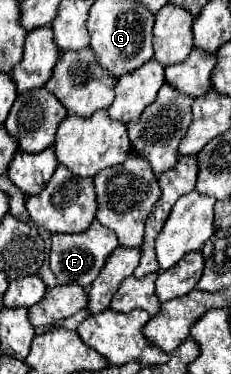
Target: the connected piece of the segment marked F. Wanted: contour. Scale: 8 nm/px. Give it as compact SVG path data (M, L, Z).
M96 219L92 221L92 225L82 231L82 233L72 233L72 235L52 235L52 247L50 247L50 269L56 277L56 281L60 285L68 285L68 283L76 283L82 287L90 287L94 283L94 279L98 277L98 273L104 267L106 257L118 247L118 239L116 233L112 233L112 229L102 227Z

